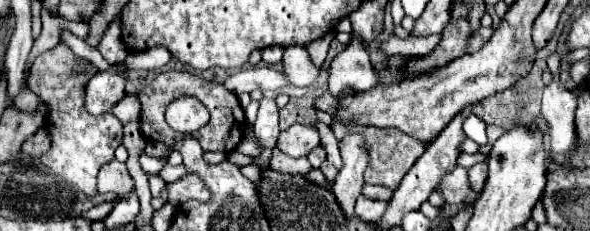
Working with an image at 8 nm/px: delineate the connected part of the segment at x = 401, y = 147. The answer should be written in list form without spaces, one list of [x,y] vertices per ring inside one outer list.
[[[334,124],[334,134],[336,138],[344,138],[348,132],[360,132],[366,138],[366,146],[370,152],[370,166],[364,172],[364,182],[366,184],[382,184],[388,188],[398,188],[406,172],[414,166],[414,162],[422,156],[426,150],[426,144],[408,136],[406,132],[398,128],[372,128],[372,126],[344,126],[344,124]]]

